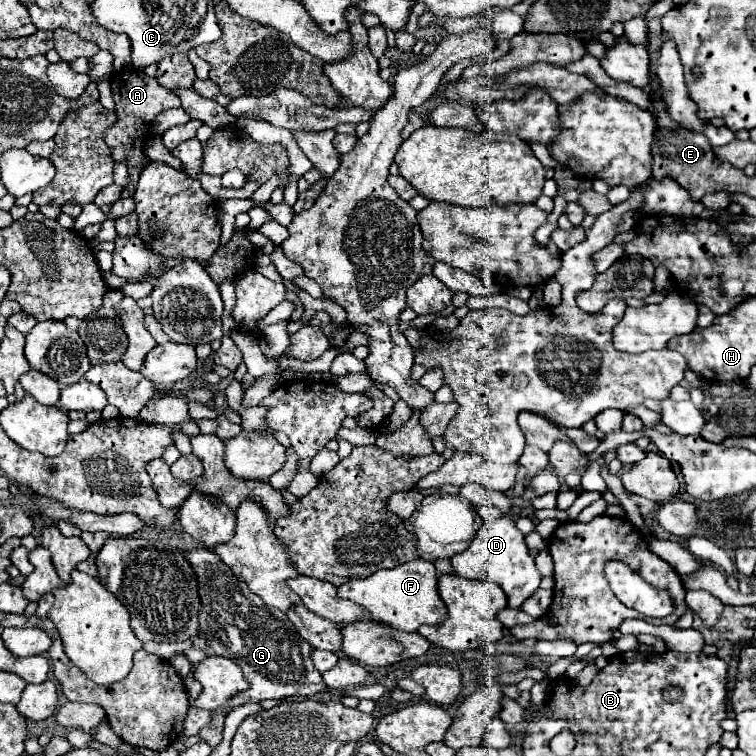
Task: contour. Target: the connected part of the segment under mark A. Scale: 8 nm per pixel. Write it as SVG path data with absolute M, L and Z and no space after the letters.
M129 69L129 71L119 71L111 77L111 91L113 99L117 103L117 123L111 127L111 131L105 137L105 143L109 145L113 159L125 159L129 167L133 165L145 165L149 159L143 153L145 139L147 139L147 127L155 121L155 117L173 107L181 107L181 101L177 93L161 87L155 77L145 75L141 69Z

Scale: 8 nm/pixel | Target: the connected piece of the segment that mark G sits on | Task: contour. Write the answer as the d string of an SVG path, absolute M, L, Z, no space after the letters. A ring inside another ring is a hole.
M195 547L195 549L183 549L181 551L185 555L185 559L189 561L189 565L195 571L197 577L197 585L199 585L199 597L201 597L201 607L199 607L199 627L201 627L201 635L207 641L207 647L211 653L227 657L231 661L235 661L241 669L245 679L249 681L249 689L235 695L231 701L227 701L225 705L217 707L213 711L211 721L199 731L201 741L209 743L211 747L217 747L217 743L221 743L221 731L223 731L223 721L227 717L229 711L233 711L235 707L241 707L245 703L259 703L263 699L285 699L285 697L311 697L317 695L319 691L325 689L325 683L321 679L321 673L313 667L313 661L309 659L311 655L311 645L301 639L301 635L297 633L295 625L287 619L285 613L269 607L261 597L257 597L255 593L249 591L249 587L233 575L233 571L219 559L219 555L211 549L205 547Z

